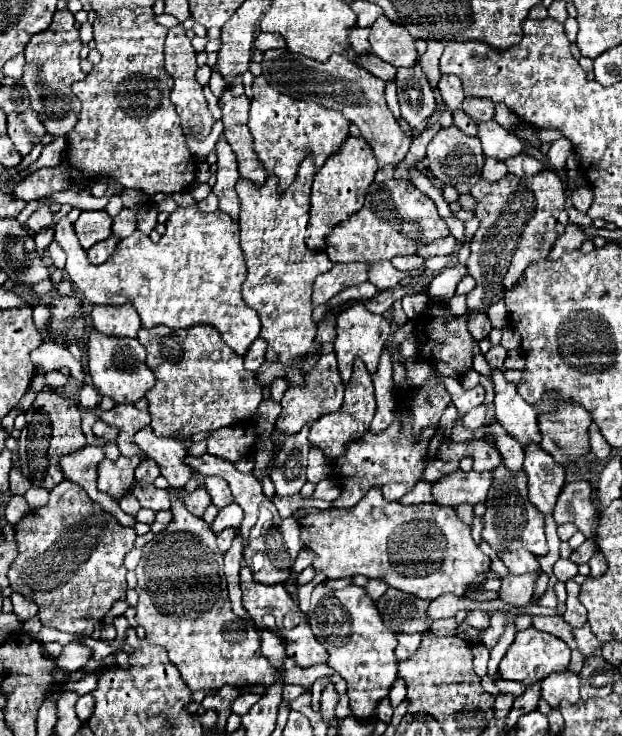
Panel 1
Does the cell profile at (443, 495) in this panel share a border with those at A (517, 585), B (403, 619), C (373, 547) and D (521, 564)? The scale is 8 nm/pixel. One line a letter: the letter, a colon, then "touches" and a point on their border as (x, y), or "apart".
A: apart
B: apart
C: touches (444, 505)
D: apart

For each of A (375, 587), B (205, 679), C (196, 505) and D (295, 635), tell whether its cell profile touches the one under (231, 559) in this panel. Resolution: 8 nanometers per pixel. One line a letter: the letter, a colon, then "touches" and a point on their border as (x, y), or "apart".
A: apart
B: touches (228, 594)
C: apart
D: touches (241, 596)

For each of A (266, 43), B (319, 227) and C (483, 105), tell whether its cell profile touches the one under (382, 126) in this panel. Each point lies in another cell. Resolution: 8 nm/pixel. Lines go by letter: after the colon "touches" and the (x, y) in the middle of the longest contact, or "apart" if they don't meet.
A: touches (275, 48)
B: touches (371, 149)
C: apart

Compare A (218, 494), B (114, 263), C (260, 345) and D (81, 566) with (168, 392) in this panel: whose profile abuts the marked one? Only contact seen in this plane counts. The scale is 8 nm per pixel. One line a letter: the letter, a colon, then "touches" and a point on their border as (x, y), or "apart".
A: apart
B: touches (198, 324)
C: touches (246, 368)
D: apart

